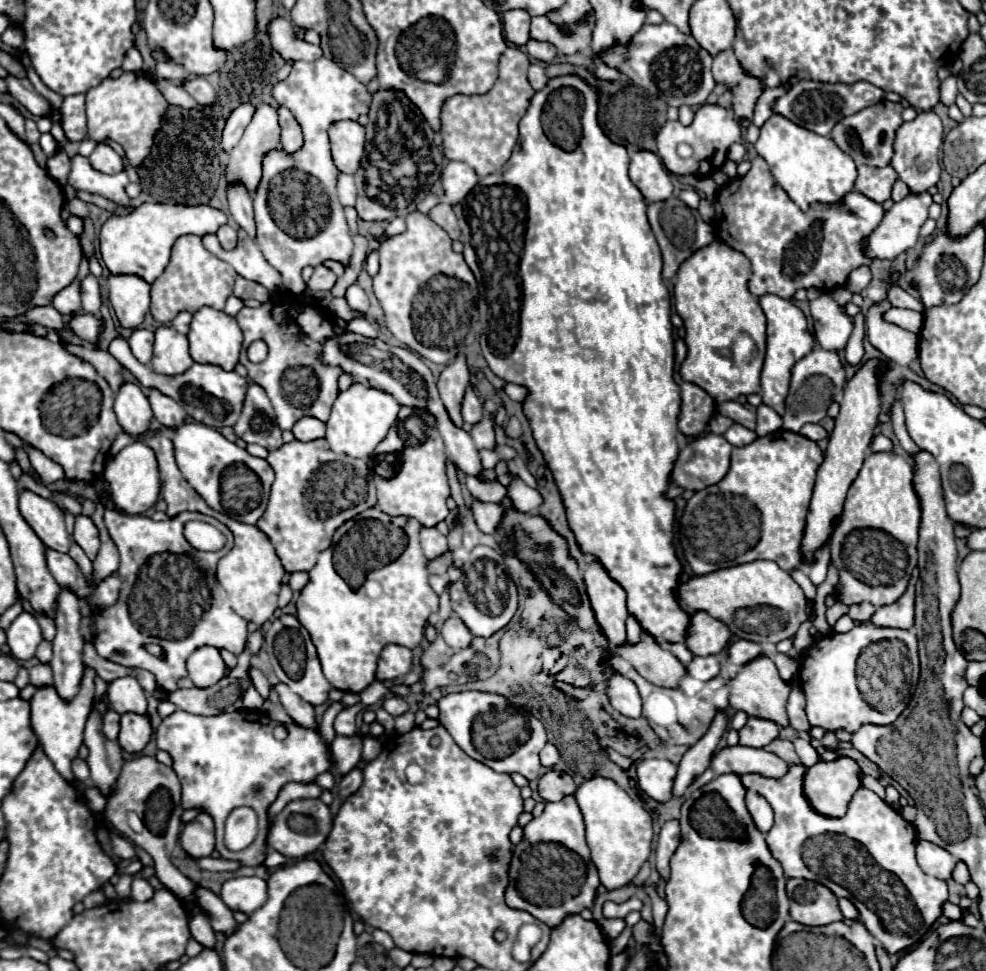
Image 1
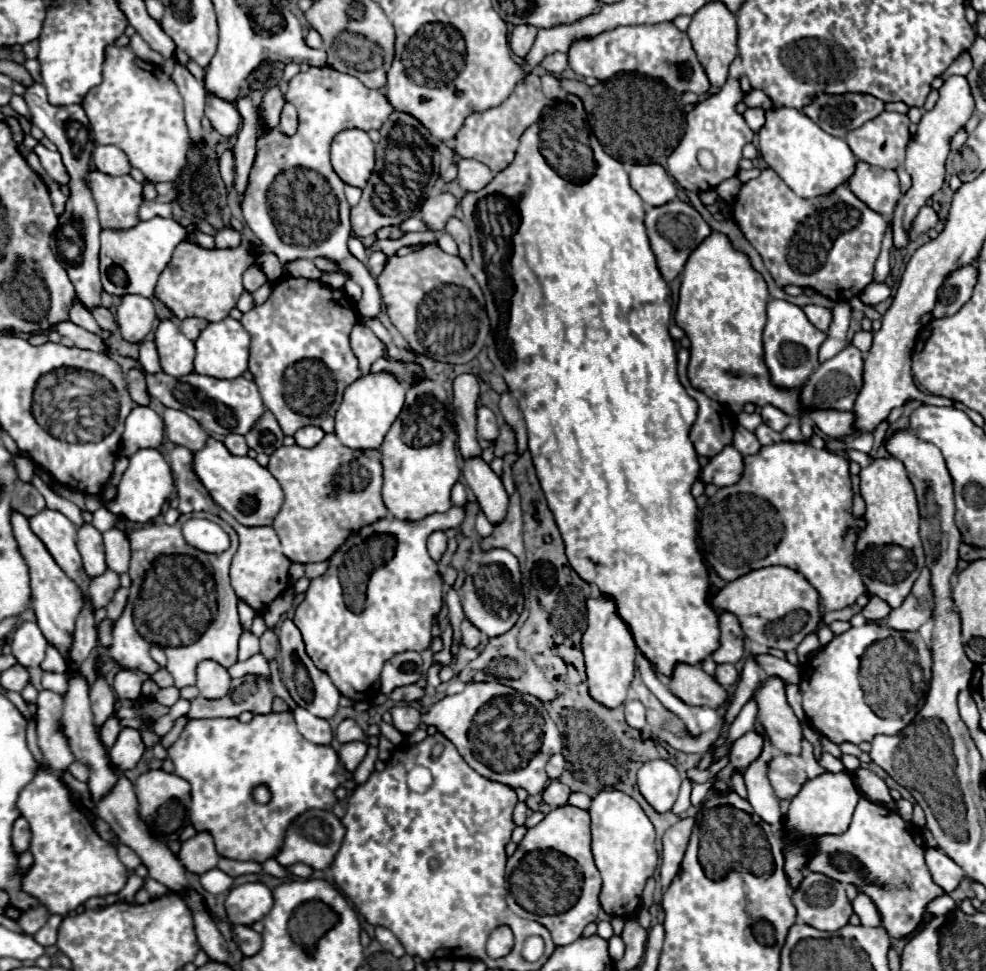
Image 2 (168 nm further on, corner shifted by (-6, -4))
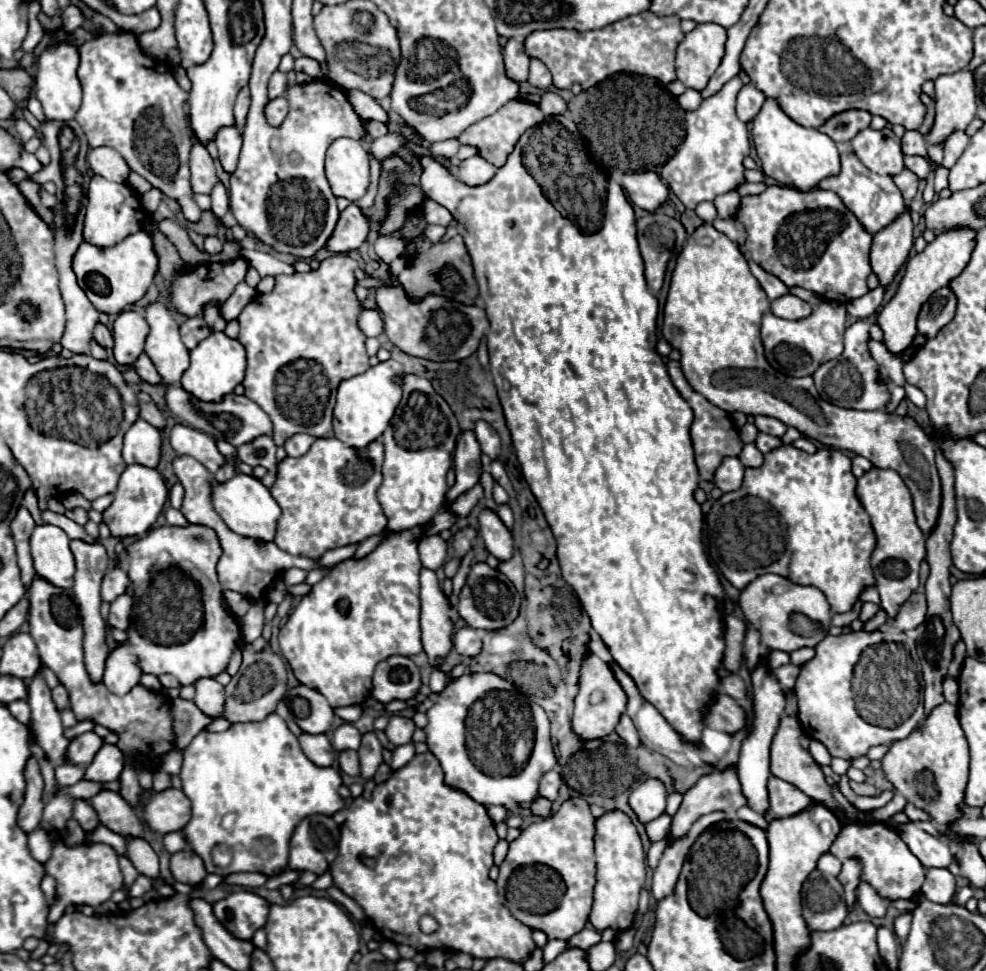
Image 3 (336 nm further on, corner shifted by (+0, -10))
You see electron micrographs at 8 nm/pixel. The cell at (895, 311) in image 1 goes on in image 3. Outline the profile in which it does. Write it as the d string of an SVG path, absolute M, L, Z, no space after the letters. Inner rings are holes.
M860 319L854 325L850 325L844 333L842 355L832 361L822 363L814 371L812 379L824 401L838 405L838 407L846 407L846 409L884 409L888 405L890 379L870 355L870 349L868 349L870 325L867 319Z

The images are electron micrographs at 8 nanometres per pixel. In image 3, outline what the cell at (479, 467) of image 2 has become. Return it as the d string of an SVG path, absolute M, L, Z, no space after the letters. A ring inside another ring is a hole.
M484 509L480 515L480 533L486 541L488 551L498 559L498 561L508 561L514 553L514 545L512 545L512 535L510 531L502 525L502 521L498 519L496 513L492 513L490 509Z

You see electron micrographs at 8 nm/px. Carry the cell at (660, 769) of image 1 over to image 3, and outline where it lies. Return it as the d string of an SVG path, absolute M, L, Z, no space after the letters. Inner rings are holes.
M648 779L632 789L628 805L636 813L640 823L650 823L652 819L660 817L666 809L666 787L658 779Z

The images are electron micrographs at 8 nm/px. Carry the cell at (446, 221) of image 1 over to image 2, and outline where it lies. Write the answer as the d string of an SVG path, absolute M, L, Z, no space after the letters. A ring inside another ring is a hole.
M450 217L448 223L446 223L446 233L452 235L452 239L456 241L456 245L460 249L460 257L466 261L470 257L470 233L468 233L468 227L460 219Z

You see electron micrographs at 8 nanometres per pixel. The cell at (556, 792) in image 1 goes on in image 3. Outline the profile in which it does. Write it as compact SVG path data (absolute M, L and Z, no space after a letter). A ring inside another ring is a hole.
M538 797L538 799L532 803L530 811L532 811L532 815L538 815L538 817L548 817L548 815L552 813L552 803L550 803L548 799L544 799L544 797Z

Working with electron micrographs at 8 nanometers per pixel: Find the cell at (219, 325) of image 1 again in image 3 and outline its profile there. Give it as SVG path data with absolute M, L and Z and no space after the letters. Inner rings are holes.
M214 331L204 341L200 341L196 349L190 351L190 367L184 371L180 385L188 393L196 395L196 399L200 401L220 403L224 395L232 393L234 387L242 383L244 371L246 371L246 351L242 343L226 337L222 331Z

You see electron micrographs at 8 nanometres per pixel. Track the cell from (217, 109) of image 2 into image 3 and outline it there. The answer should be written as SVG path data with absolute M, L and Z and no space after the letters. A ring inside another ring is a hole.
M224 127L216 135L216 145L220 153L220 165L226 173L234 173L240 157L242 147L242 135L236 127Z

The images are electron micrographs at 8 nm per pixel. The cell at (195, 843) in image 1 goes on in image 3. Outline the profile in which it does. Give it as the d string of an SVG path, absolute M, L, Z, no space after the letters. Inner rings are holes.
M184 849L184 851L178 851L172 855L170 871L176 881L188 883L188 885L196 885L206 877L206 869L204 869L202 859L190 849Z

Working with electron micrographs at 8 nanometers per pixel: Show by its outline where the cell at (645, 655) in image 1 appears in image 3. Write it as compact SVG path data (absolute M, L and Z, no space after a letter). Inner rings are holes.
M716 695L704 723L710 729L716 729L716 731L722 731L728 735L738 733L746 725L746 711L738 705L736 699L728 697L728 695Z

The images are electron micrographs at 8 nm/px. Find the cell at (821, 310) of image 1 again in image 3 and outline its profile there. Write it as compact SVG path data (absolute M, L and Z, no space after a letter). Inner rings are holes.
M786 293L772 301L772 313L780 319L804 319L812 313L812 307L792 293Z

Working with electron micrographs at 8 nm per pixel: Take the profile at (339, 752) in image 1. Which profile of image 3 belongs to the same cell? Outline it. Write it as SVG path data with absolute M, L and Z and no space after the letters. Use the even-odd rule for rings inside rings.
M342 751L338 755L338 767L350 777L360 775L360 763L358 763L358 753L356 751Z

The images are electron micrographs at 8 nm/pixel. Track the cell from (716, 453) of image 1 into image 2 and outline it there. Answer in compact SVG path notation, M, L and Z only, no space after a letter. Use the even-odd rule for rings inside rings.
M728 445L726 449L722 449L722 453L714 455L708 465L702 469L702 481L704 483L712 483L716 487L726 487L726 485L734 485L740 475L742 475L744 463L742 463L742 455Z

